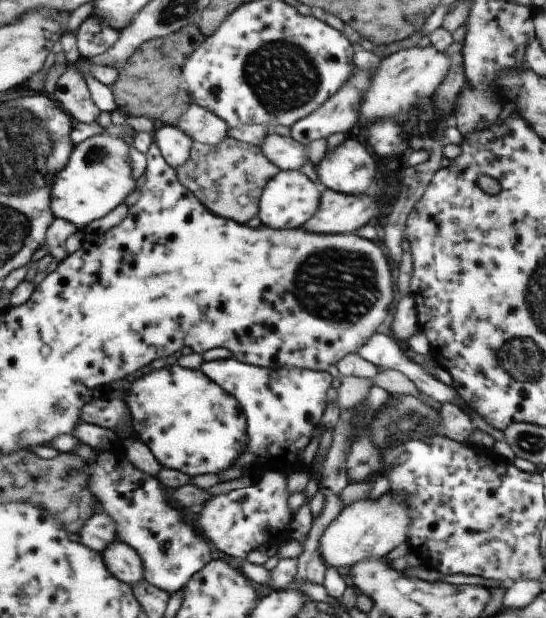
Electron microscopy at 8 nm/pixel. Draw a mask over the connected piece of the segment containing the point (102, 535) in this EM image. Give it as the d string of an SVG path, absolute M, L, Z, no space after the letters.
M104 511L99 514L98 512L92 513L84 521L77 535L78 542L82 544L82 546L99 554L110 542L118 539L115 524Z

